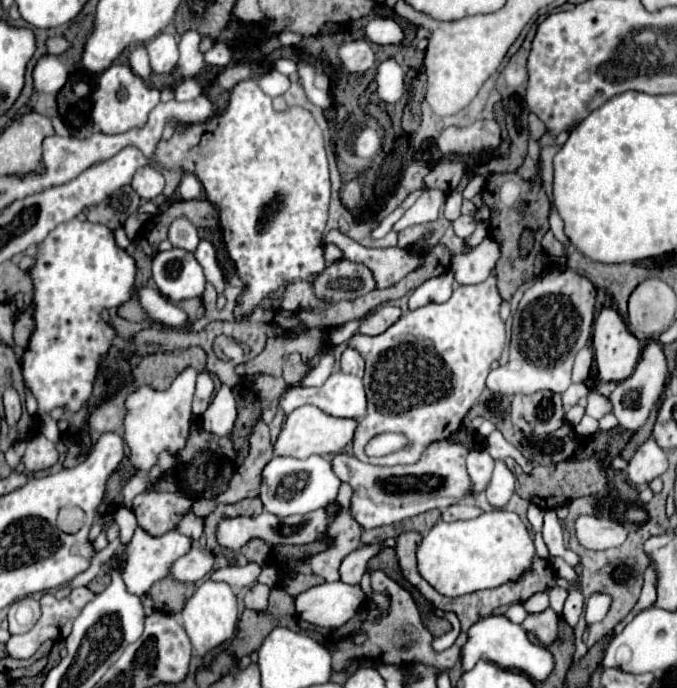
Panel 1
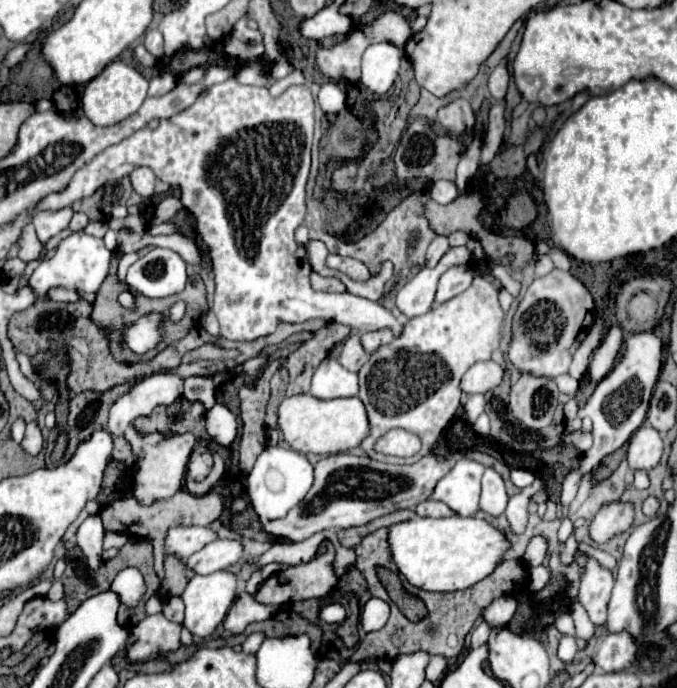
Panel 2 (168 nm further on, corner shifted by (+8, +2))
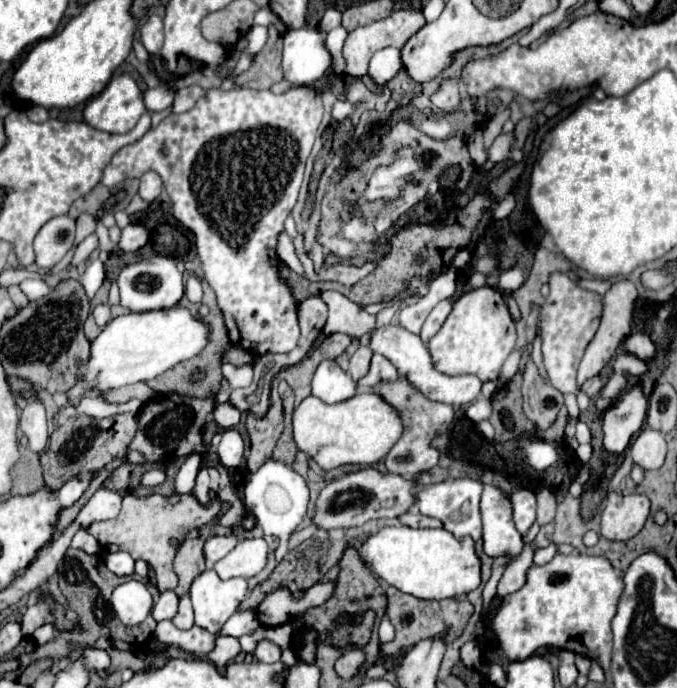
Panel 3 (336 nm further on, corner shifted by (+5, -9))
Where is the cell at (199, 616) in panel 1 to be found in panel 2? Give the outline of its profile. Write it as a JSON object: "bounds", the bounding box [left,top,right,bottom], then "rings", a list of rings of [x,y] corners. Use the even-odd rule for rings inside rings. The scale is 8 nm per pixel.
{"bounds":[182,571,238,637],"rings":[[[216,571],[212,575],[194,575],[188,585],[186,591],[182,593],[182,599],[186,603],[186,619],[184,619],[184,627],[198,637],[208,637],[216,631],[216,627],[224,621],[230,605],[234,603],[238,595],[238,579],[232,571]]]}

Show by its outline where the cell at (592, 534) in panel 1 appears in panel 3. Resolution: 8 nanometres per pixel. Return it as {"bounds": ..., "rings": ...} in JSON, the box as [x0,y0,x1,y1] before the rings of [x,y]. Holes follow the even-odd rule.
{"bounds":[601,492,649,540],"rings":[[[609,492],[601,514],[601,536],[607,540],[631,540],[641,532],[649,516],[649,500],[643,494],[619,496]]]}

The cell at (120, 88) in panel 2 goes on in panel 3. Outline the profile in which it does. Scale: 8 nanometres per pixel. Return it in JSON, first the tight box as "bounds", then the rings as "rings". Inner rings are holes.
{"bounds":[83,74,147,134],"rings":[[[119,74],[109,80],[99,96],[87,102],[83,116],[85,122],[97,130],[125,134],[137,124],[143,112],[147,110],[137,82],[129,74]]]}

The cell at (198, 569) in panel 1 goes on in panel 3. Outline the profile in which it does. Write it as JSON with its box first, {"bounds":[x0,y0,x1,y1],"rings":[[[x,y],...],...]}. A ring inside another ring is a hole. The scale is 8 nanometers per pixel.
{"bounds":[213,538,267,580],"rings":[[[263,538],[241,540],[223,560],[219,560],[213,570],[221,580],[229,580],[235,576],[251,578],[257,576],[267,562],[267,542]]]}

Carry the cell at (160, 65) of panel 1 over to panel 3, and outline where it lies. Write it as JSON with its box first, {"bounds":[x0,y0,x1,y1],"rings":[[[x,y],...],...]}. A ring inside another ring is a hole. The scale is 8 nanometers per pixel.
{"bounds":[139,14,163,54],"rings":[[[153,14],[139,30],[141,42],[149,54],[157,54],[163,46],[163,20],[159,14]]]}

